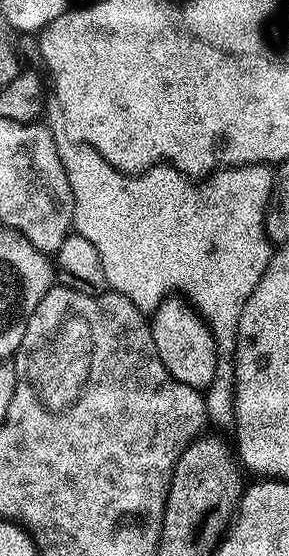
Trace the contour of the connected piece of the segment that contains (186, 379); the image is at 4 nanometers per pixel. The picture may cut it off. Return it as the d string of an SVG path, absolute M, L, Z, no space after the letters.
M169 297L160 303L160 307L150 317L154 345L158 349L158 357L162 357L162 365L182 385L190 385L197 389L205 389L215 379L215 370L222 356L216 350L216 335L213 328L201 319L194 307L183 298Z

